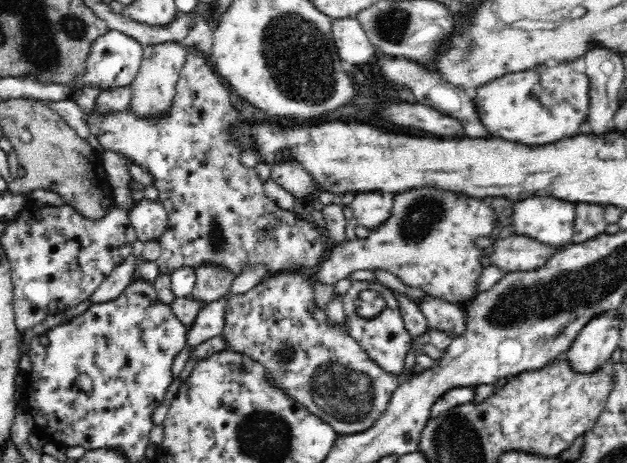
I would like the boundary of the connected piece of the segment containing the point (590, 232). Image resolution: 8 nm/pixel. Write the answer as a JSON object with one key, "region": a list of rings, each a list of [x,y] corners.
{"region":[[[577,204],[575,209],[574,236],[572,242],[592,240],[607,232],[609,225],[604,220],[604,206],[602,204]]]}

